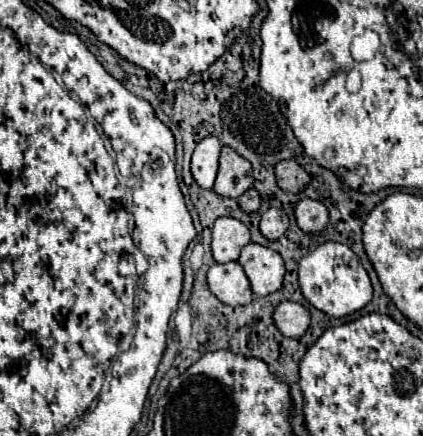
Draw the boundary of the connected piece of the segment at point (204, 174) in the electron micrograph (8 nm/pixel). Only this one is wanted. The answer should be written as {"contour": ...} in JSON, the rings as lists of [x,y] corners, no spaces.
{"contour":[[[216,137],[202,139],[192,155],[192,175],[202,189],[212,189],[216,171],[218,171],[218,155],[222,143]]]}

